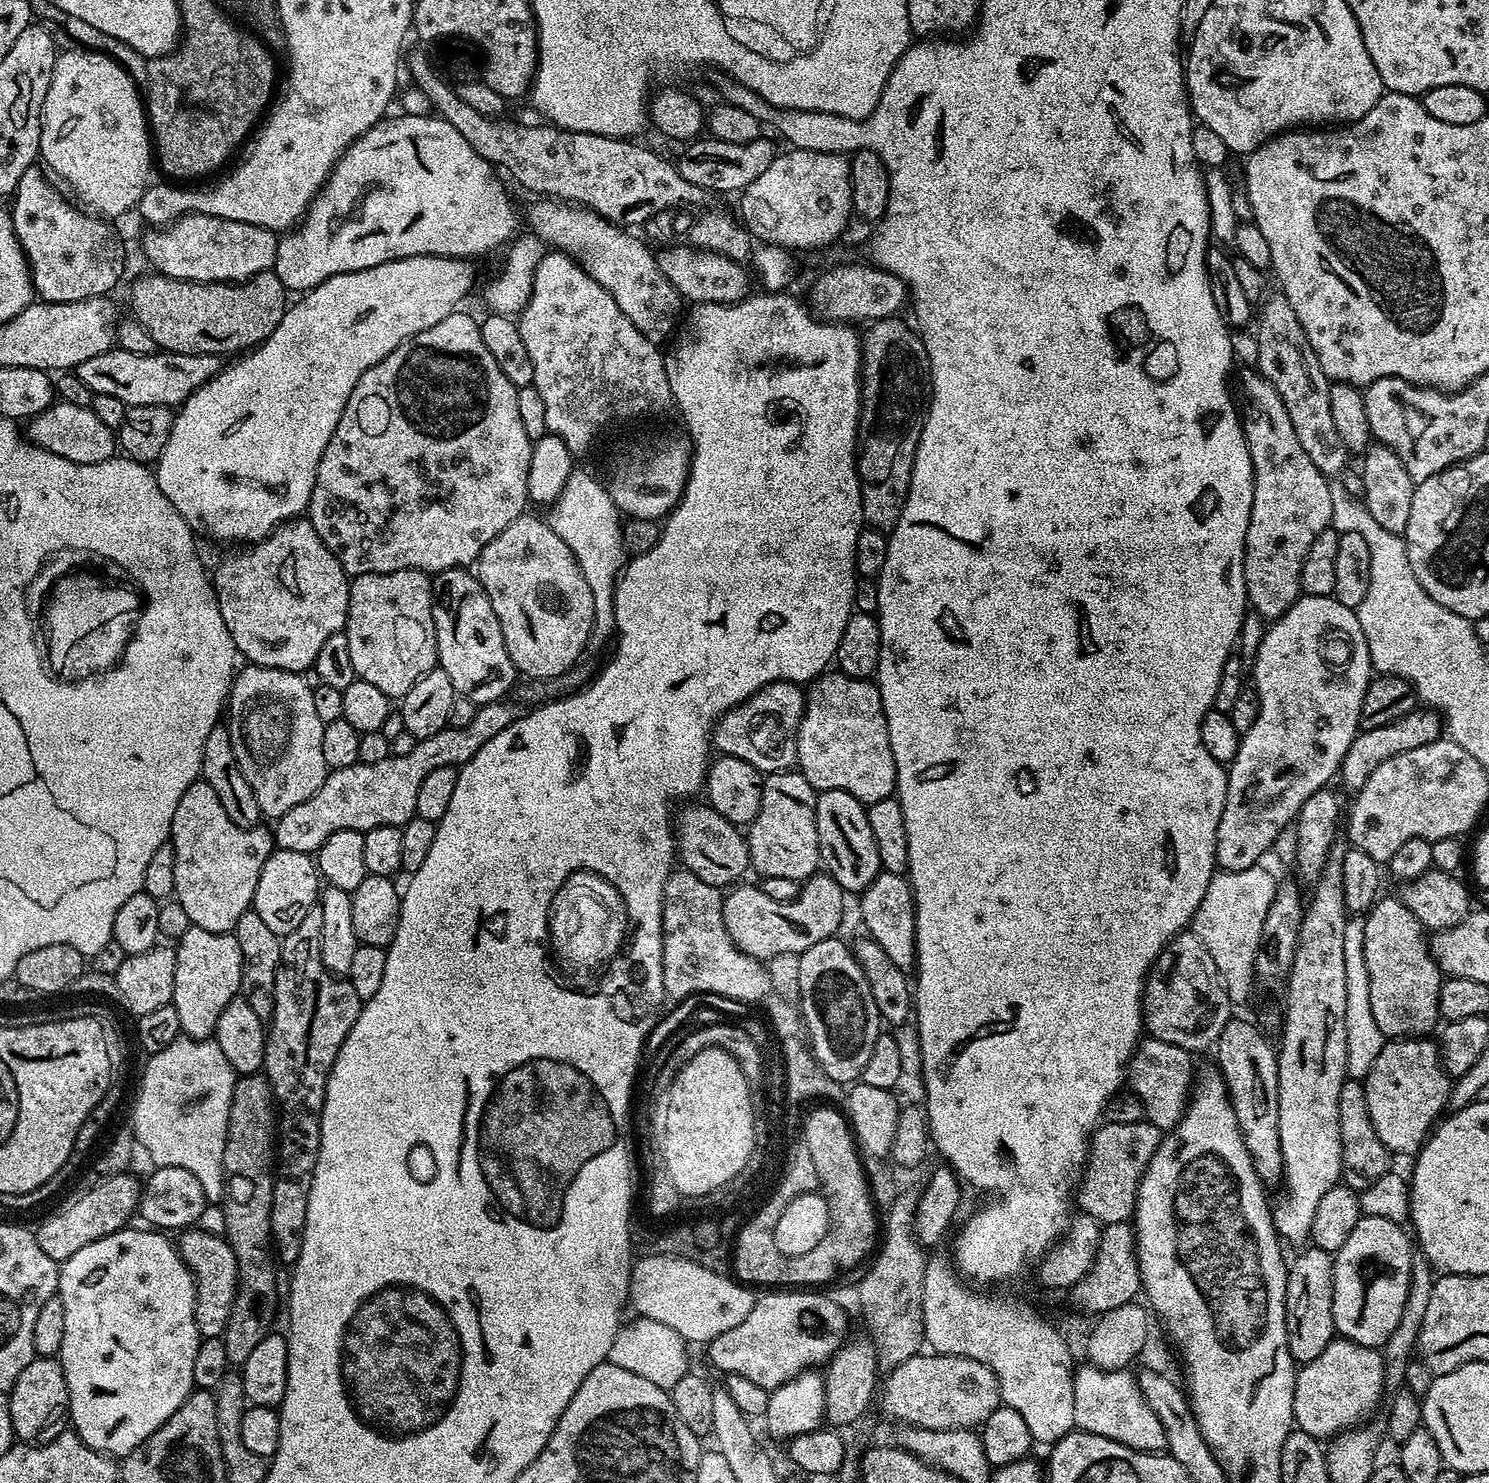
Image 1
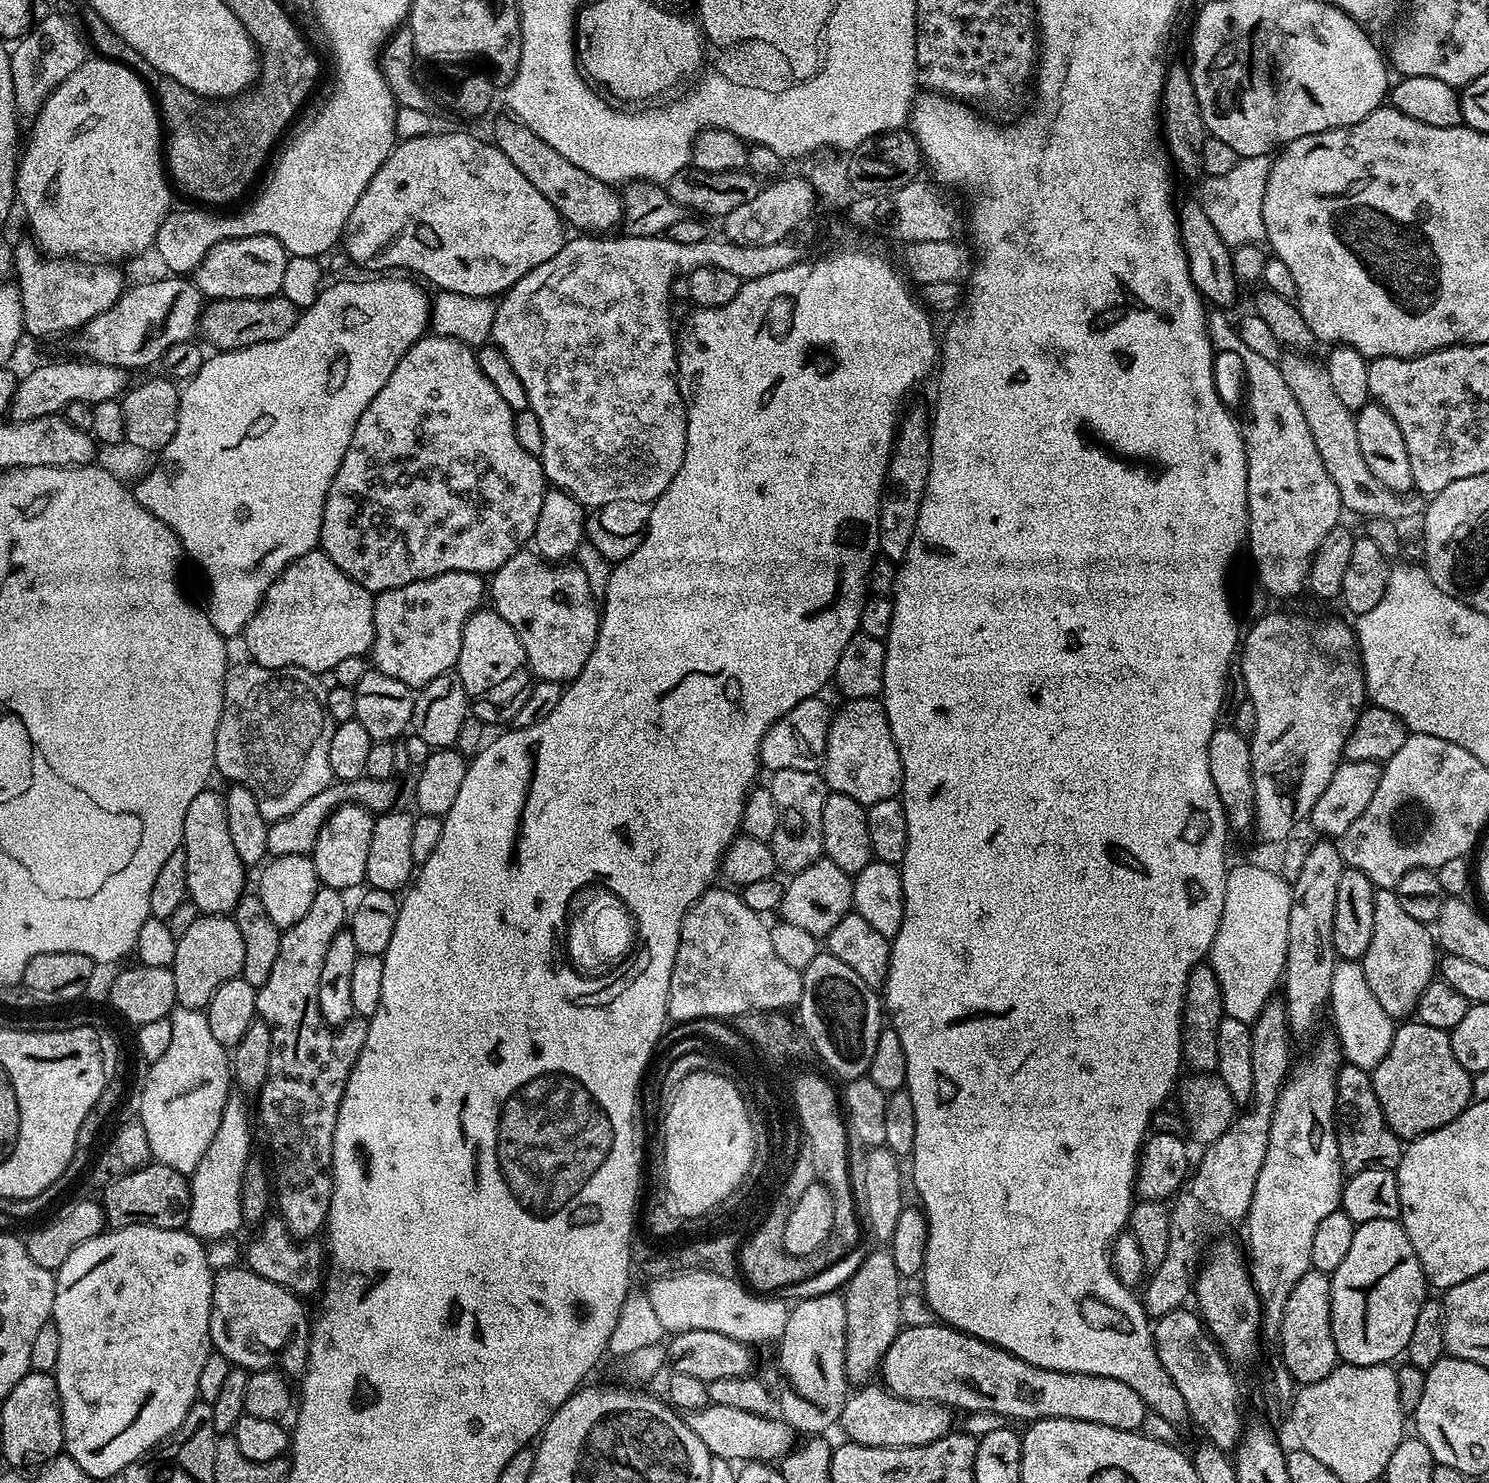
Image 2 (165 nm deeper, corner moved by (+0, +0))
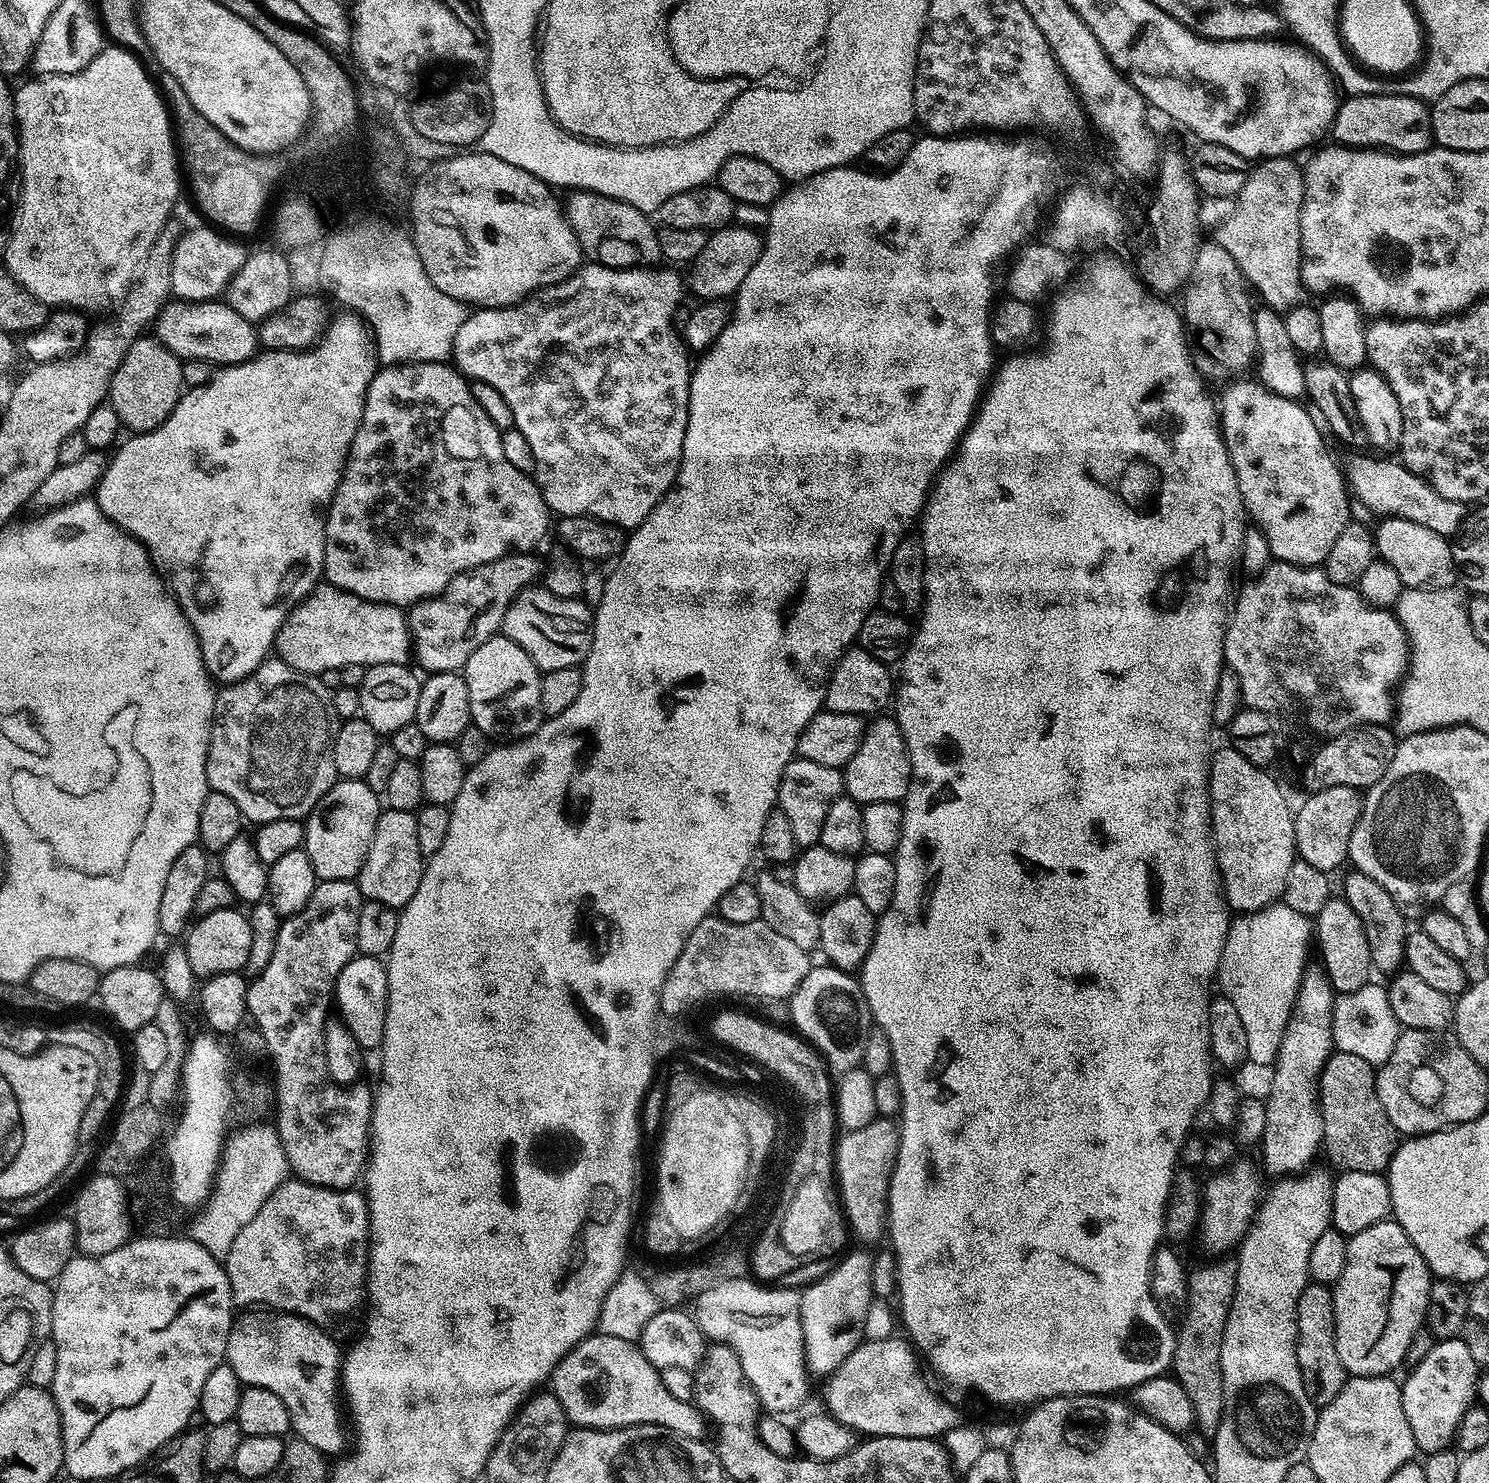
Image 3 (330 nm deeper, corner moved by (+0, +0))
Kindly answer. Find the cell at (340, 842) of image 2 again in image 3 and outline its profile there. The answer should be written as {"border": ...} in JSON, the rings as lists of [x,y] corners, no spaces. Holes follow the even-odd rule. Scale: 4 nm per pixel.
{"border":[[[337,779],[336,785],[314,806],[304,824],[304,851],[314,866],[317,881],[322,880],[356,880],[362,866],[366,862],[366,854],[370,854],[370,842],[374,842],[374,826],[382,811],[381,797],[365,780]]]}

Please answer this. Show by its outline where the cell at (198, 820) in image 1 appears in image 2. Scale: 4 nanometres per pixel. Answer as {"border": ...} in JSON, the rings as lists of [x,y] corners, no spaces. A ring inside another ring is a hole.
{"border":[[[205,790],[198,794],[198,798],[194,798],[194,802],[190,802],[190,807],[186,809],[186,826],[184,827],[184,842],[182,845],[182,851],[186,854],[186,874],[188,875],[188,900],[195,906],[197,913],[207,914],[210,916],[222,916],[231,913],[236,907],[240,897],[245,895],[246,888],[244,888],[244,872],[246,872],[246,866],[238,858],[238,854],[234,851],[234,842],[230,838],[230,830],[226,826],[226,810],[224,809],[224,797],[218,791]]]}

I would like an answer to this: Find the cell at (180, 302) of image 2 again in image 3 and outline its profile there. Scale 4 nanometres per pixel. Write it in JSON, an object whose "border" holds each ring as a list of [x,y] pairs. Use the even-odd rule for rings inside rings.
{"border":[[[173,299],[164,305],[156,319],[154,336],[181,361],[206,360],[216,366],[227,366],[246,362],[258,351],[258,332],[253,321],[234,314],[234,310],[219,299]]]}

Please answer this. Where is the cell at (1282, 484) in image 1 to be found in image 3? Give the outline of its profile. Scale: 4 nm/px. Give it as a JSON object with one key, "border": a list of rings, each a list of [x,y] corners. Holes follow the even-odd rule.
{"border":[[[1256,378],[1236,380],[1218,396],[1224,444],[1228,448],[1228,457],[1238,478],[1238,490],[1247,519],[1265,536],[1273,561],[1320,566],[1323,565],[1326,554],[1330,554],[1330,546],[1334,546],[1338,534],[1342,534],[1342,530],[1350,522],[1350,493],[1348,485],[1344,483],[1341,465],[1332,461],[1332,456],[1324,445],[1325,433],[1321,425],[1314,419],[1313,413],[1300,404],[1302,403],[1299,399],[1283,397]]]}

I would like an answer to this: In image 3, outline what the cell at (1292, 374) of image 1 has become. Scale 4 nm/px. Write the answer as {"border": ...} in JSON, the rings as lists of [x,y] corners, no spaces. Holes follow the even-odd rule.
{"border":[[[1356,452],[1342,460],[1344,483],[1348,485],[1349,493],[1355,499],[1357,496],[1370,511],[1377,512],[1380,518],[1408,519],[1434,530],[1436,534],[1447,538],[1455,537],[1466,518],[1465,505],[1439,496],[1421,476],[1409,472],[1403,463],[1395,459],[1388,460],[1392,458],[1380,459],[1384,460],[1375,460],[1372,456]]]}

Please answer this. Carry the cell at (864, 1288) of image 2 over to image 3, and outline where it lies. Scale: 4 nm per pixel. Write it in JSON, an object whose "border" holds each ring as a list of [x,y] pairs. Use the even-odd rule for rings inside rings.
{"border":[[[892,1118],[872,1120],[862,1130],[844,1132],[835,1141],[835,1179],[840,1182],[838,1200],[844,1203],[844,1216],[860,1240],[872,1244],[885,1239],[888,1223],[888,1187],[898,1158],[900,1129]]]}

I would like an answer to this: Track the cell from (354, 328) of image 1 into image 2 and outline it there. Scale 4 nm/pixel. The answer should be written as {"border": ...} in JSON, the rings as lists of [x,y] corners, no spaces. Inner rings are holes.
{"border":[[[384,274],[379,278],[368,278],[372,280],[340,280],[337,284],[321,287],[316,293],[316,301],[309,308],[303,309],[297,315],[294,326],[290,326],[290,330],[286,334],[282,334],[282,338],[278,338],[269,344],[255,344],[254,346],[246,346],[239,348],[233,352],[217,351],[216,356],[209,355],[205,359],[204,364],[198,370],[198,374],[194,374],[192,380],[187,381],[183,385],[180,394],[180,409],[178,410],[178,426],[174,430],[174,438],[170,438],[170,442],[165,448],[160,449],[155,457],[154,463],[148,468],[134,484],[134,495],[136,501],[150,513],[154,518],[158,518],[161,522],[176,535],[179,547],[182,549],[183,555],[188,556],[208,575],[208,604],[206,603],[206,611],[208,613],[208,621],[214,626],[214,630],[220,636],[231,638],[231,636],[239,637],[244,631],[244,627],[250,622],[252,615],[258,610],[258,606],[263,602],[266,590],[270,590],[270,586],[275,582],[282,573],[287,570],[294,561],[302,558],[307,552],[313,551],[320,543],[320,527],[322,526],[322,514],[324,513],[324,503],[328,497],[330,490],[330,482],[334,482],[334,474],[338,474],[338,466],[342,466],[342,458],[346,458],[346,450],[352,445],[352,435],[354,434],[354,426],[358,426],[358,418],[362,418],[362,414],[366,410],[366,406],[370,406],[370,402],[374,402],[374,398],[378,394],[378,390],[382,390],[382,386],[386,386],[386,378],[390,378],[390,374],[394,374],[394,366],[398,366],[398,362],[406,354],[406,350],[410,350],[410,346],[414,346],[420,340],[420,337],[425,335],[430,328],[430,296],[423,292],[417,281],[403,280],[403,275],[400,274]]]}

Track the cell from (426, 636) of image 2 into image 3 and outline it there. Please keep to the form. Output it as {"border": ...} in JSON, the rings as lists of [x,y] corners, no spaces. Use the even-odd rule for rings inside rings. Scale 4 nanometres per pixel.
{"border":[[[518,552],[498,558],[494,562],[486,562],[482,566],[474,566],[465,572],[459,572],[440,595],[432,596],[429,600],[420,600],[407,609],[410,648],[414,653],[414,660],[425,668],[425,673],[460,672],[470,658],[470,654],[474,654],[474,650],[478,650],[482,642],[486,642],[503,629],[510,602],[514,602],[514,598],[522,589],[535,585],[541,575],[542,564],[540,566],[534,557],[535,555],[527,552]]]}

